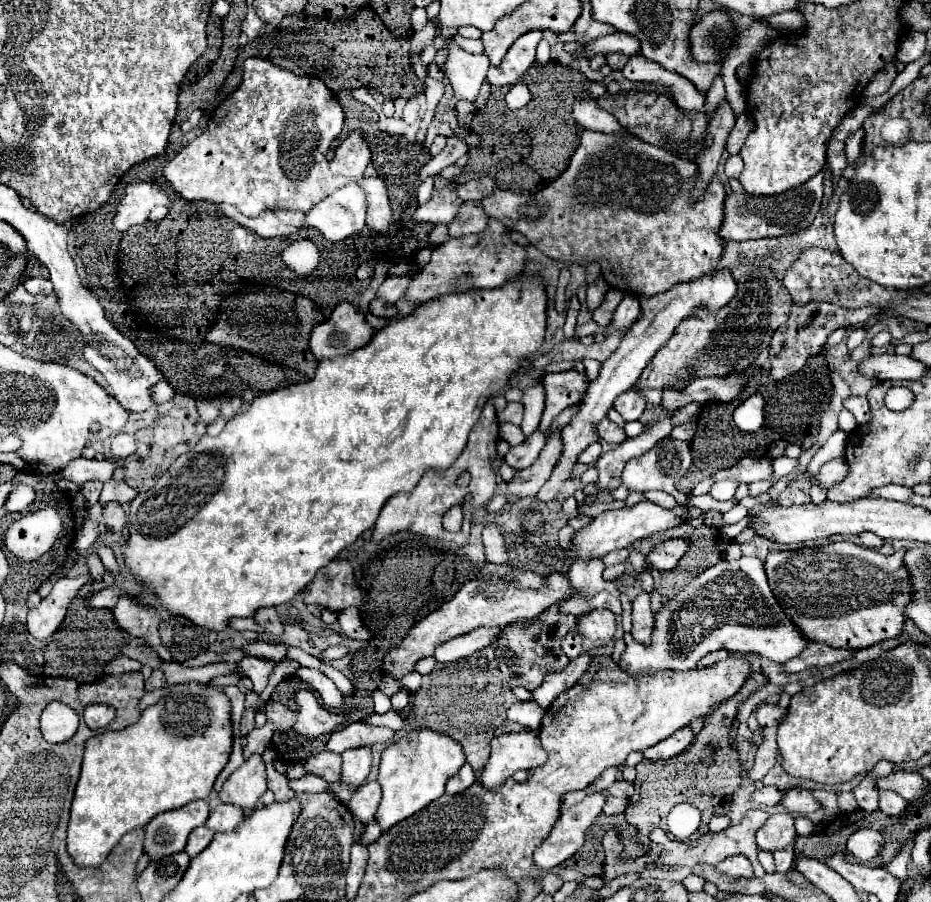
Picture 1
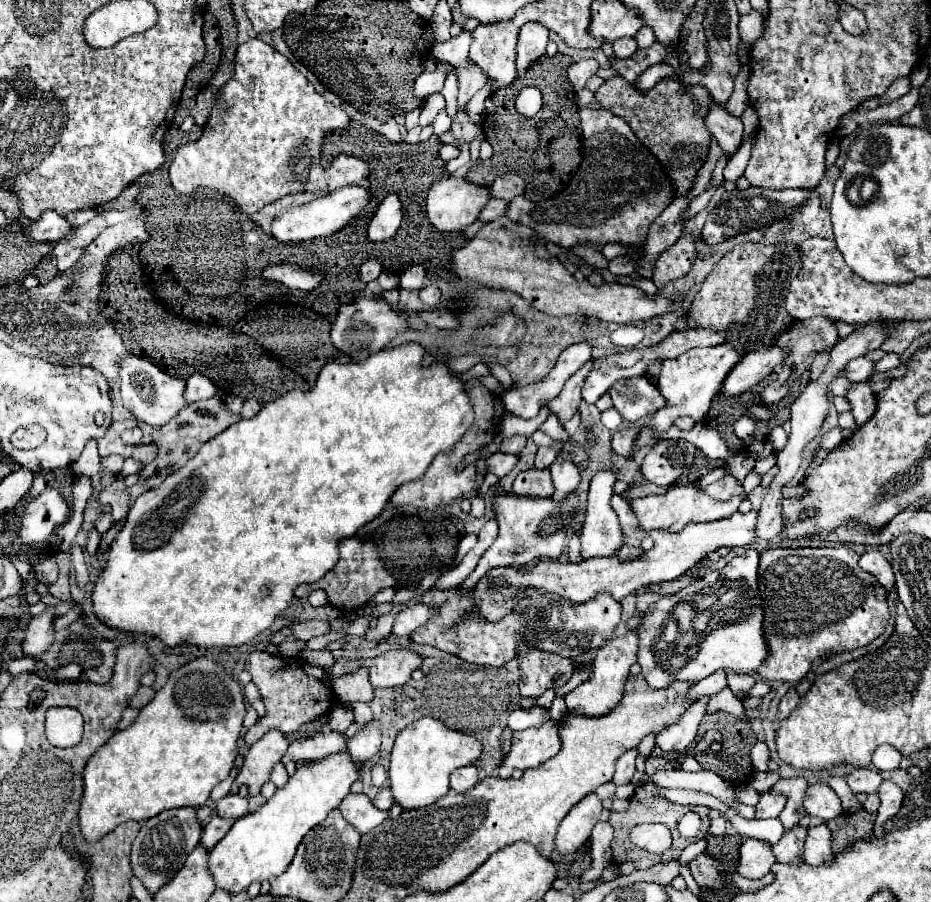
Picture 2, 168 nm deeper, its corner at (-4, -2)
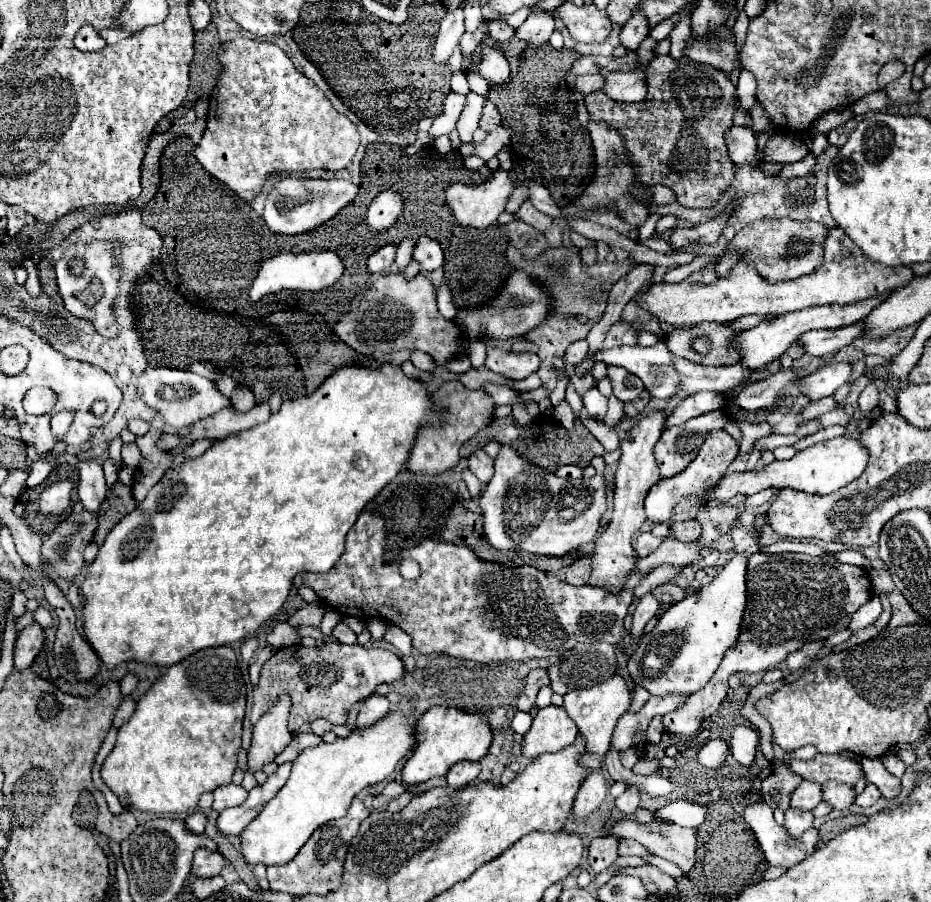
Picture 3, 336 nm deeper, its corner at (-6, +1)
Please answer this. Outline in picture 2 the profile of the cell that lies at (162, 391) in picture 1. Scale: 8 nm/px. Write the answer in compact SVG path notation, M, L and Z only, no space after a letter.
M194 374L188 378L188 386L186 386L186 400L190 402L198 402L198 400L206 400L206 398L212 398L218 394L218 388L216 384L202 376L202 374Z

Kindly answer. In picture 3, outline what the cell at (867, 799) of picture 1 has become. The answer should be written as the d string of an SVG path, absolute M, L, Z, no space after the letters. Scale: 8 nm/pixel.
M866 785L866 789L856 797L856 805L860 807L872 807L880 799L880 791L876 785Z

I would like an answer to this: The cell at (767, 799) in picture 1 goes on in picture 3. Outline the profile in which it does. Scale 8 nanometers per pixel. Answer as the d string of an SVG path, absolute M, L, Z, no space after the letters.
M804 779L804 781L796 787L796 791L792 793L790 807L810 811L810 809L814 809L820 801L822 801L822 789L820 789L820 785L816 785L814 781L806 781L806 779Z

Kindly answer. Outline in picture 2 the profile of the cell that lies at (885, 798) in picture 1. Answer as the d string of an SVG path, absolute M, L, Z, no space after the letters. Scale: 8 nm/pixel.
M884 780L878 788L878 794L880 794L880 808L878 808L878 820L884 824L888 818L894 818L902 806L902 790L890 782L890 780Z

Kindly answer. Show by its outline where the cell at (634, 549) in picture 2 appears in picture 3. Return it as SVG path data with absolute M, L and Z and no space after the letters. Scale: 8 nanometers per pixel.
M642 533L642 535L638 535L638 539L636 539L636 555L638 555L638 559L642 559L642 557L648 557L658 545L662 543L662 537L654 537L652 533Z

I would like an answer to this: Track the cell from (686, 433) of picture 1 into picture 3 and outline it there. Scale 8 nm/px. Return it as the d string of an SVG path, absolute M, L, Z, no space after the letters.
M708 431L696 459L680 475L660 479L648 491L648 497L644 501L646 516L655 522L667 522L674 513L690 511L698 505L708 505L708 501L702 501L704 495L708 493L708 489L712 489L712 485L716 485L716 481L720 481L722 473L736 455L738 455L738 445L726 431Z

